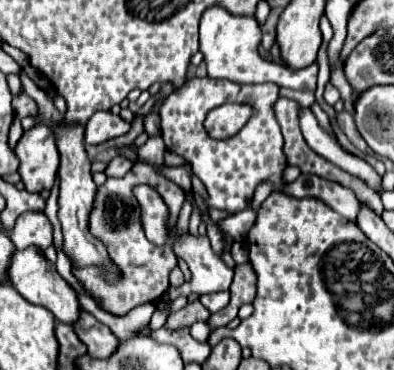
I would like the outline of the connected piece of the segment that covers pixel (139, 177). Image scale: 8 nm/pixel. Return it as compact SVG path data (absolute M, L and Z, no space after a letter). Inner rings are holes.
M159 136L149 138L147 144L139 148L139 162L131 168L129 174L125 174L123 178L107 178L105 184L97 188L97 196L89 212L89 232L105 244L109 252L109 260L119 272L117 280L109 282L105 278L105 268L93 268L93 266L71 268L75 278L83 284L85 292L99 304L101 310L113 316L123 316L139 304L159 300L169 288L171 270L177 266L177 256L173 252L173 228L175 228L179 210L185 202L185 194L175 182L171 182L159 172L159 168L165 166L163 156L165 156L163 140ZM141 184L151 184L151 188L165 200L169 208L169 220L167 220L169 240L163 246L155 246L145 238L143 224L141 224L141 208L137 208L137 198L133 196L133 188Z

